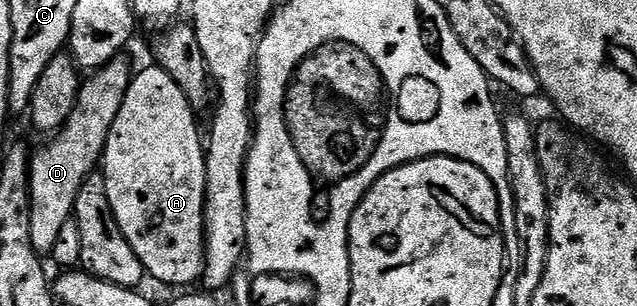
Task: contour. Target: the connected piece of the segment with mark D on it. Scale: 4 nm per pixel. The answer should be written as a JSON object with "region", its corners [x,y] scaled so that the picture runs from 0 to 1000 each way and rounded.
{"region":[[[182,186],[138,245],[143,248],[129,261],[121,343],[108,395],[63,493],[57,490],[49,510],[46,761],[52,775],[52,814],[63,827],[80,824],[102,722],[118,699],[118,660],[127,605],[157,542],[177,395],[184,395],[184,369],[209,255],[209,219],[193,186]]]}

